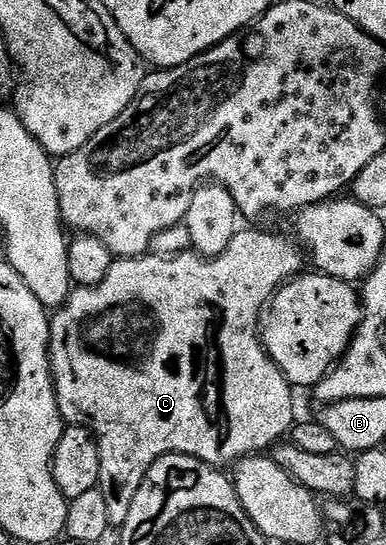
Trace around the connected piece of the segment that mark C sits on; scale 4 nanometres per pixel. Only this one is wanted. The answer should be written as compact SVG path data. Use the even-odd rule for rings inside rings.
M241 228L231 240L231 244L227 244L225 251L214 258L204 259L196 252L186 252L173 257L161 257L149 252L139 258L117 258L111 272L107 272L107 276L98 286L76 287L68 300L56 307L49 323L49 367L53 373L55 396L61 417L68 425L85 426L97 437L99 488L103 492L103 500L107 500L107 520L110 527L120 528L125 525L127 512L131 512L131 504L135 500L135 492L139 492L149 466L155 464L155 460L159 460L164 454L186 454L203 460L209 466L229 468L242 458L268 451L292 431L295 425L294 387L289 385L281 369L265 351L259 333L263 311L273 301L274 294L286 282L298 277L307 266L307 258L302 247L292 237L289 238L284 238L281 234L268 234L265 230Z

